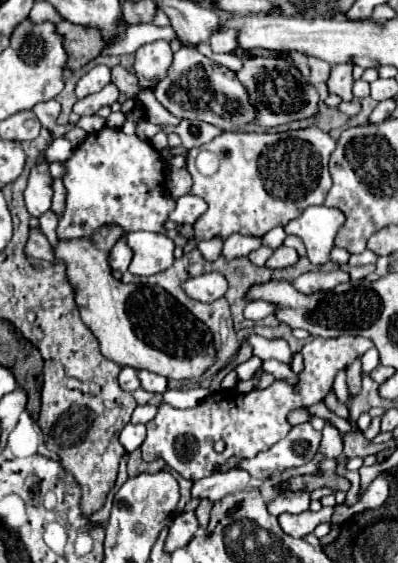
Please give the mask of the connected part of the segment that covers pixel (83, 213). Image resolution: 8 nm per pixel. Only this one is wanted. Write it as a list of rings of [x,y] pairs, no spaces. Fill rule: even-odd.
[[[103,128],[95,134],[89,134],[73,152],[73,156],[65,162],[67,174],[63,176],[63,184],[67,188],[67,204],[65,212],[57,226],[57,238],[59,240],[75,240],[75,238],[91,238],[101,230],[105,224],[115,224],[123,228],[123,236],[115,242],[115,246],[109,250],[109,266],[117,272],[127,272],[133,250],[127,246],[127,234],[135,230],[147,230],[161,234],[165,232],[165,222],[171,210],[175,208],[175,198],[167,192],[167,164],[163,162],[161,154],[151,146],[149,140],[141,140],[137,134],[123,134],[115,128]]]

